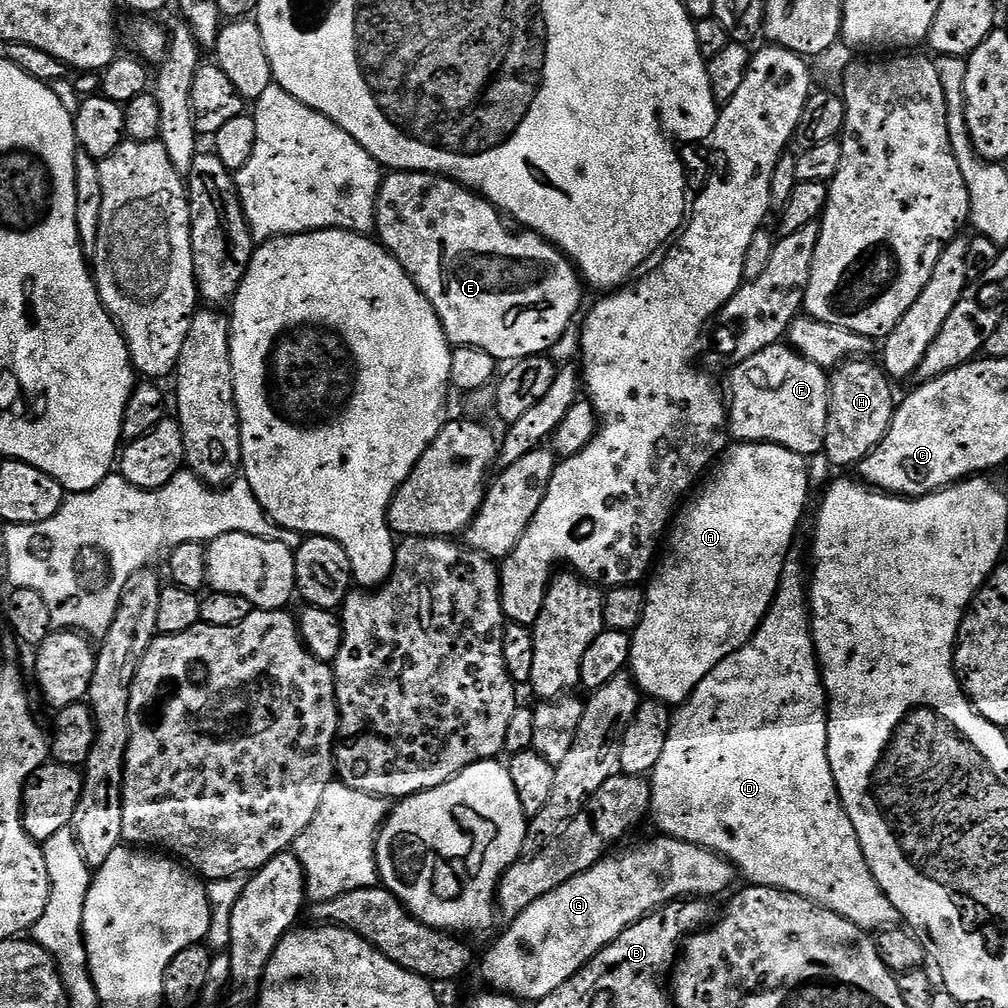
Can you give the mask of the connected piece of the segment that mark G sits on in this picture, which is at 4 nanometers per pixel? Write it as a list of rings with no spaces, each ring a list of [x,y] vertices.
[[[663,834],[657,837],[657,840],[641,848],[632,848],[629,852],[617,851],[605,856],[590,866],[590,870],[570,878],[570,882],[562,882],[558,890],[550,890],[550,894],[538,898],[538,902],[526,906],[522,914],[511,917],[509,924],[512,925],[501,934],[480,964],[480,976],[488,983],[485,985],[489,989],[511,994],[521,1002],[546,998],[546,994],[554,994],[562,982],[570,982],[570,978],[574,978],[574,974],[578,974],[578,970],[582,970],[582,966],[586,966],[594,954],[614,942],[622,930],[634,926],[642,917],[651,916],[657,908],[663,908],[673,900],[717,898],[738,880],[736,865],[720,853]]]

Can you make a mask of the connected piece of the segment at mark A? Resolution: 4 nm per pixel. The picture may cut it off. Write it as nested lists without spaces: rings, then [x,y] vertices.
[[[733,443],[715,468],[703,481],[704,489],[702,484],[677,511],[666,536],[666,547],[646,584],[646,610],[642,622],[631,633],[632,679],[645,697],[669,706],[683,704],[698,682],[718,666],[722,659],[720,644],[732,640],[732,620],[755,621],[756,608],[767,610],[772,605],[784,559],[793,547],[796,527],[808,504],[810,485],[805,457],[777,444]]]

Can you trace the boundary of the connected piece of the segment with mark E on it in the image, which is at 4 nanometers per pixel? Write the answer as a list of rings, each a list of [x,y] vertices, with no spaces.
[[[389,171],[381,179],[380,193],[376,199],[376,226],[375,235],[381,244],[396,257],[397,262],[404,267],[406,274],[422,290],[422,294],[434,306],[438,318],[442,322],[444,332],[448,335],[449,341],[453,345],[465,348],[481,348],[486,350],[497,362],[515,362],[527,356],[538,356],[547,353],[566,334],[568,328],[573,327],[576,311],[580,308],[580,299],[584,296],[585,285],[575,264],[564,255],[560,249],[554,247],[549,240],[543,236],[538,236],[534,232],[520,230],[508,232],[499,222],[500,212],[493,208],[483,196],[472,191],[471,188],[464,187],[446,176],[438,176],[435,172],[397,172]]]

